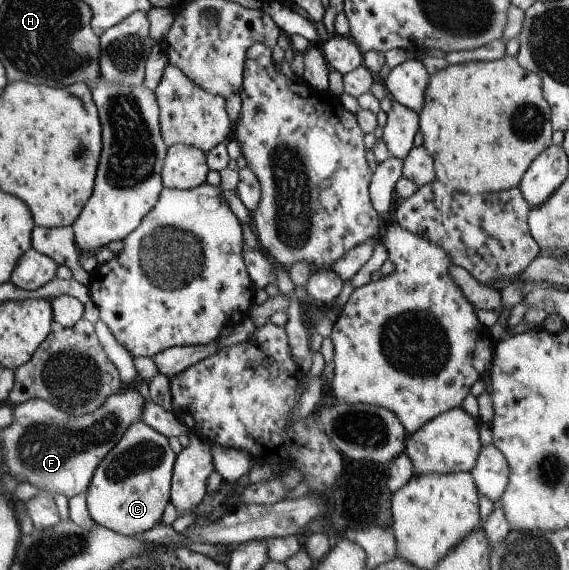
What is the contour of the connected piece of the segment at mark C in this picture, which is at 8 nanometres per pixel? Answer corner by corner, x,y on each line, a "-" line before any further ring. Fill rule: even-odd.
137,421
127,427
120,440
95,466
85,495
89,517
104,529
132,537
158,523
169,500
175,459
167,438

